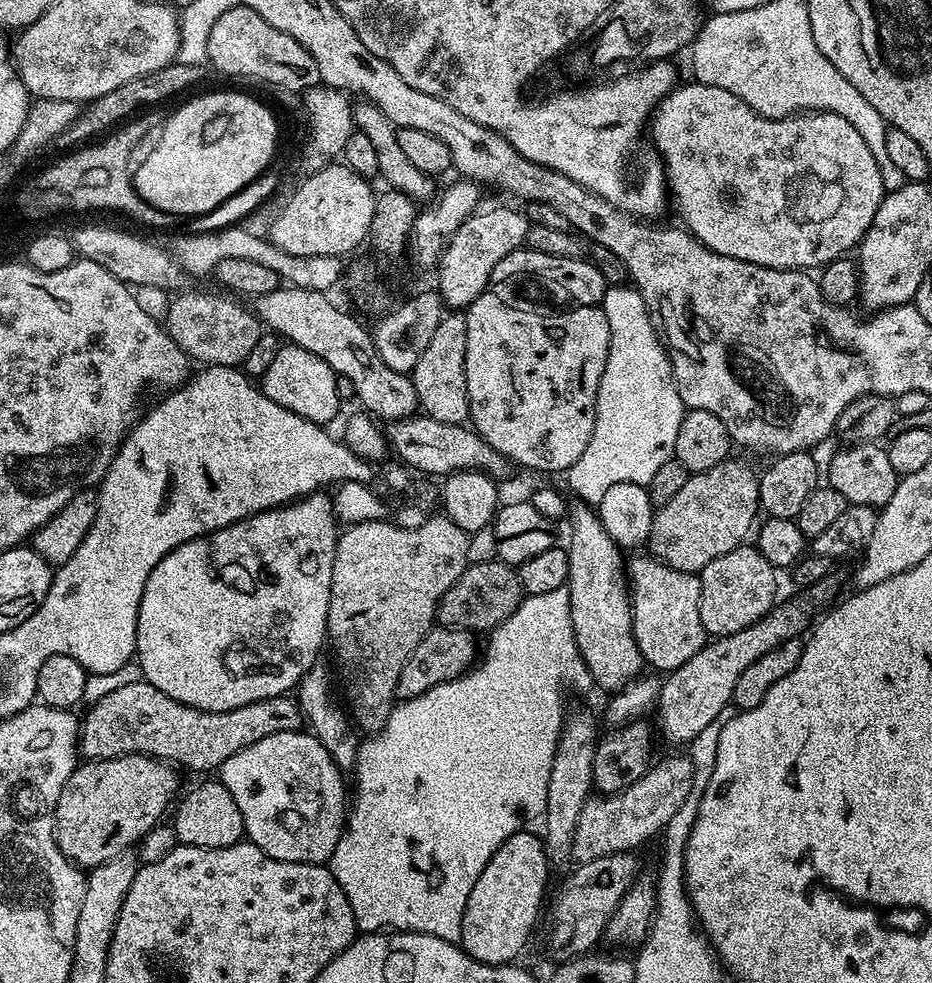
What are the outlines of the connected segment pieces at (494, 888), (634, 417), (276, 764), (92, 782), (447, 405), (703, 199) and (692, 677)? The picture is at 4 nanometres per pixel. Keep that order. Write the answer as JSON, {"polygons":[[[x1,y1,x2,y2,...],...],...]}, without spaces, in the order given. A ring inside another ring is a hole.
{"polygons":[[[528,831,516,832,494,850,490,862,486,862,486,870,478,874,470,898,466,898,459,945,467,956,483,964,513,963,515,956,527,946,532,927,540,916,550,861,543,839]],[[635,286,627,287,609,287,604,296,602,307,610,322,610,350,598,386,594,434,590,434,578,462,566,473,575,499,592,506,599,505,602,494,618,482,646,486,652,481,658,466,675,457,678,426,682,426,686,411,672,376,672,360,652,325,646,302,642,302,642,294]],[[311,731,283,732,282,734,270,734,270,738,262,738,262,742,254,742,254,746,246,746,246,750,238,750,238,754,226,758,218,769,218,779,221,784,230,790,238,810,242,810,242,822,244,823,244,835,251,843,256,844,270,858,278,858,295,864,322,864,327,865,334,854,334,846,338,846,338,838,344,832,346,823,346,800,344,804,344,778,345,773,335,764,334,758,327,752,326,747]],[[119,756,81,763,70,774,66,786,62,786,62,794,56,803,56,844,62,854,81,869,91,870,106,862,106,858,129,851,150,829,165,819,168,803,170,808,181,791,179,774,173,765,155,760,152,756]],[[449,311,442,318,442,322,438,322,438,330,434,330,434,335,430,337,430,343,426,345,422,358,418,358,418,366,414,366,410,375,414,390,418,394,419,411,423,415,443,424,464,424,469,419,466,394,466,318,463,311]],[[697,82,689,83,681,83,657,103,650,121,650,140,659,152,661,160,664,161,674,208,676,204,681,218,684,219,683,227,692,233,694,239,726,258,738,258,751,264,778,270,787,268,819,270,824,265,851,253,848,251,851,248,853,251,866,234,866,230,870,230,870,222,874,222,874,214,878,214,878,206,884,201,886,195,882,174,878,174,878,162,874,162,874,154,870,154,870,146,862,142,862,134,858,134,858,130,854,130,854,126,850,126,846,118,833,112,801,112,784,116,781,120,771,120,770,117,746,106,746,102,730,94,730,90,722,90,718,86]],[[788,600,785,604,780,602,761,620,746,626,746,630,707,641,689,662,684,662,663,679,656,701,659,733,661,730,665,740,672,744,687,745,714,720,722,707,732,703,734,685,750,667,750,662,758,662,762,654,770,654,770,650,774,650,774,646,782,646,782,642,805,635,811,612,811,606,804,600]]]}

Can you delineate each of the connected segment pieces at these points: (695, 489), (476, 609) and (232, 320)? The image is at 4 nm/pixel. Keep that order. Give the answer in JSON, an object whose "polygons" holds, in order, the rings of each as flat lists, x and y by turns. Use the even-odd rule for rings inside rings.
{"polygons":[[[723,460,705,472,693,472,686,486,666,502,666,506,656,508,647,551,655,559,674,570,699,574,714,558,730,554,730,550,741,547,757,523,756,512,761,511,760,482,757,469,743,464,740,460]],[[497,558,485,564,469,564,436,608,436,624,441,628,460,628,473,634,487,633,502,623,525,597,520,585,520,573,513,565]],[[183,292,176,294,181,296,173,298,166,319,168,333,176,345,188,353,193,361,201,360,199,363,204,366,217,364,231,368,243,365,246,354,250,354,262,331,255,311,236,298,226,302,226,294,215,296,212,292]]]}

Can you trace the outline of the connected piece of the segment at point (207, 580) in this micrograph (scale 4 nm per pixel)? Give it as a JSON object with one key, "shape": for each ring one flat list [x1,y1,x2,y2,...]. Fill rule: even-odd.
{"shape":[[323,491,314,492,311,496,303,496,301,500,293,500,280,508,271,508,244,520,234,522,209,536,200,536,196,540,178,546,150,574,146,582,146,590,142,590,142,602,138,610,138,630,136,631,136,654,140,669,144,671,144,679,153,684,162,694,170,694,178,702,186,706,194,706,198,710,221,712,222,710,238,710,238,706,250,706,250,702,258,702,262,698,274,698,291,693,303,676,317,663,316,655,320,647,325,647,328,634,328,607,330,606,330,578,334,570,336,557,336,541,338,539,338,521,332,510,331,495]]}

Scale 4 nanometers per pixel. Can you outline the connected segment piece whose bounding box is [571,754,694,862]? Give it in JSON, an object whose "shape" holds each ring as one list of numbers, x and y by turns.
{"shape":[[686,754,659,760,626,790,617,792,615,796,600,798,597,804,585,804,572,843,573,861,583,862,619,852,630,852,639,849,639,844,646,843,651,836,659,837,663,833,666,822,670,822,670,817,690,794,694,782,694,766]]}

